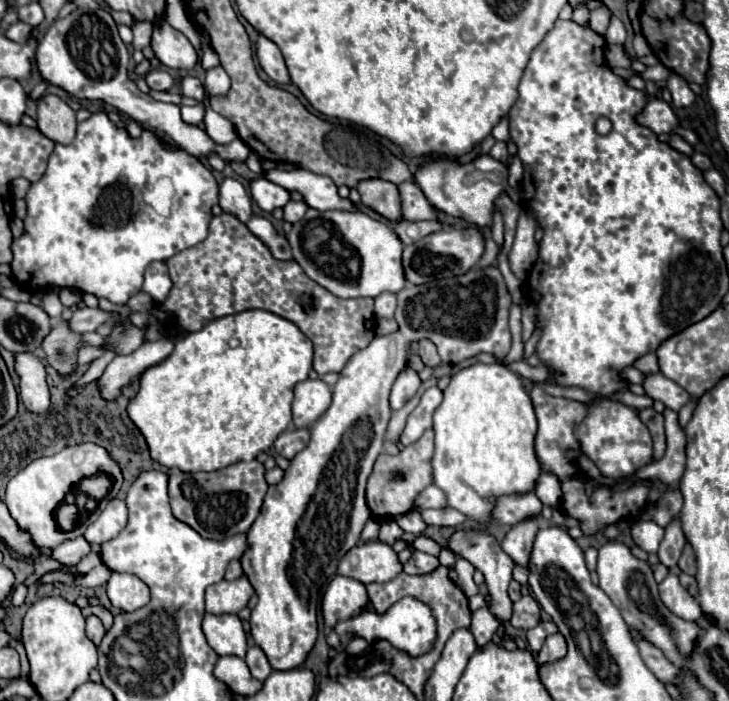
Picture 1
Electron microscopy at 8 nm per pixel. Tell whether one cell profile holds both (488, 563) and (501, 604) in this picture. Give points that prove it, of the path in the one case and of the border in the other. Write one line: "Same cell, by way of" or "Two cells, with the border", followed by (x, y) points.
Same cell, by way of (500, 598)

